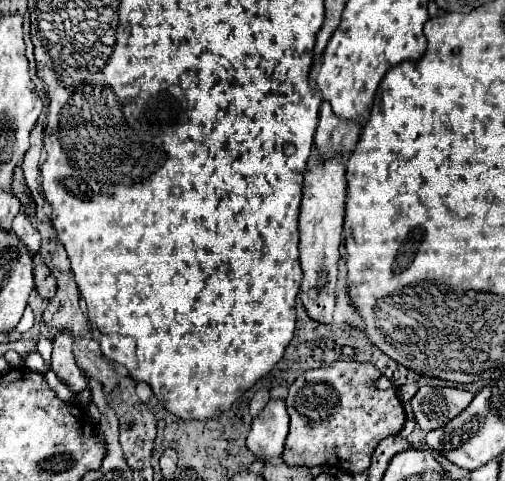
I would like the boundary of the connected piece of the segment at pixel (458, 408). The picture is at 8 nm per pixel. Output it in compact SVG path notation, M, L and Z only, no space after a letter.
M420 387L412 397L412 409L416 415L416 423L422 431L434 431L450 423L456 415L460 415L474 395L462 389L450 387Z

